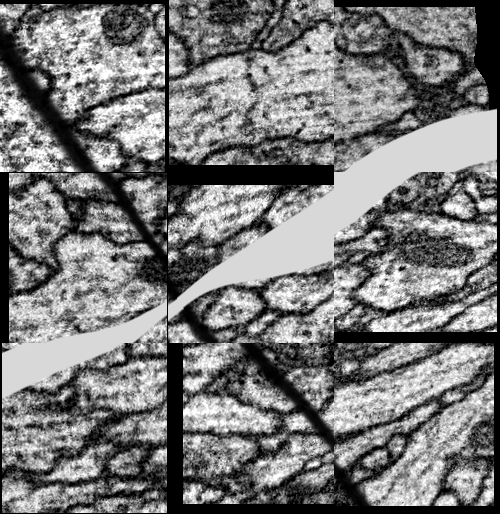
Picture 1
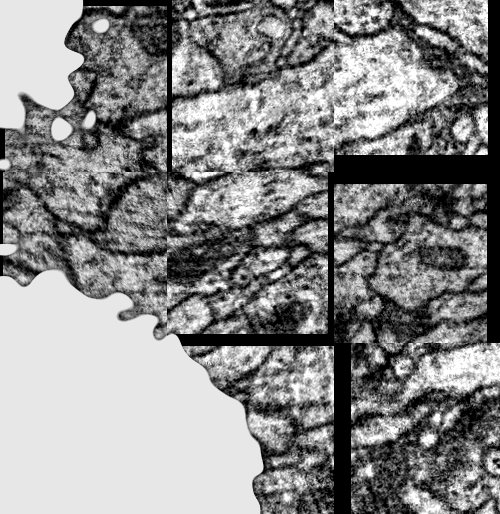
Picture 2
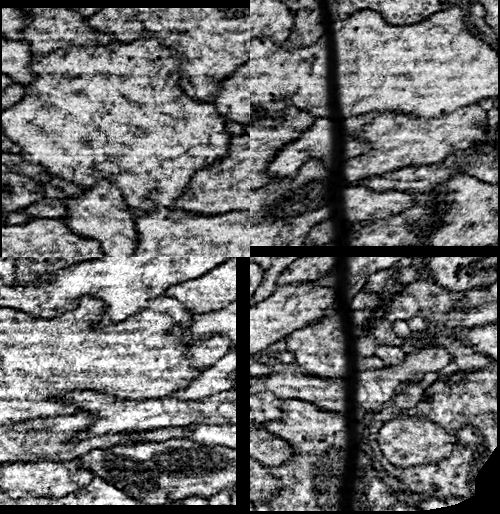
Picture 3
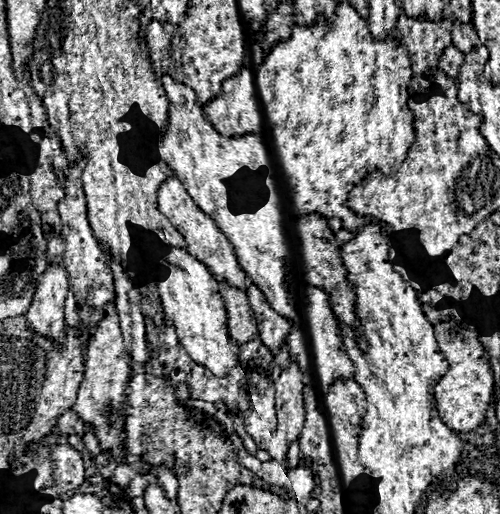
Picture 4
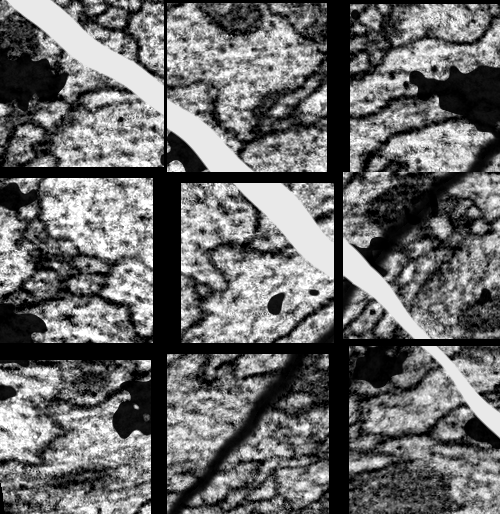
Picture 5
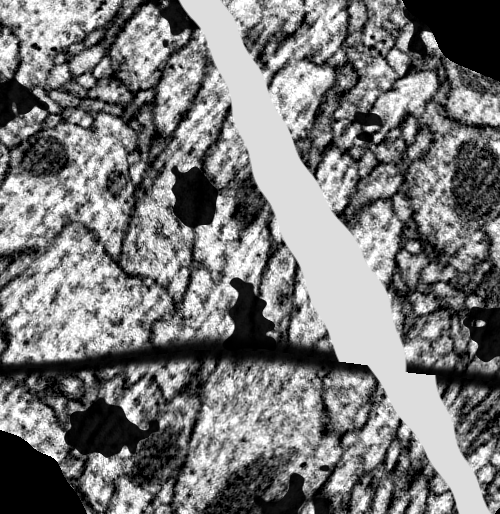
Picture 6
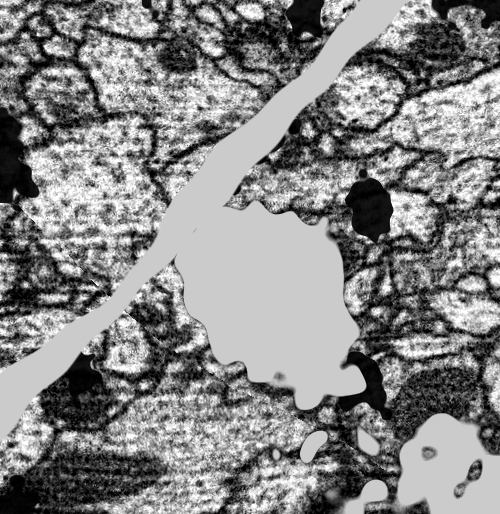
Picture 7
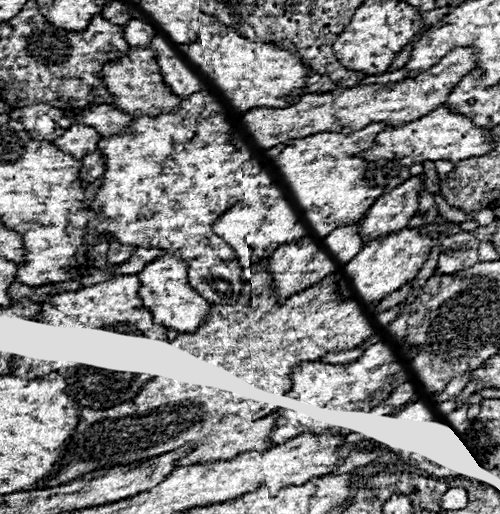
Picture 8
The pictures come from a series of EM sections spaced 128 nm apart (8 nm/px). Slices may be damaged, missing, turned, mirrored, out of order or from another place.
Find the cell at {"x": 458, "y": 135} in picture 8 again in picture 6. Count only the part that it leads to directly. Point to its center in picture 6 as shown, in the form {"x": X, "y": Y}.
{"x": 291, "y": 104}

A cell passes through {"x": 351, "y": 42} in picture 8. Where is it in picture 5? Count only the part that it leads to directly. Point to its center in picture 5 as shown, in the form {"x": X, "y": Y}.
{"x": 453, "y": 17}

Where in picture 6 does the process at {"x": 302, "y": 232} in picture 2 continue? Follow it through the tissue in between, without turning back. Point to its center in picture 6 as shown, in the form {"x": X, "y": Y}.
{"x": 408, "y": 96}

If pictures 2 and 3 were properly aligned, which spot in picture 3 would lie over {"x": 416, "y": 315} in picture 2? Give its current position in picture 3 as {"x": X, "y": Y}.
{"x": 431, "y": 282}

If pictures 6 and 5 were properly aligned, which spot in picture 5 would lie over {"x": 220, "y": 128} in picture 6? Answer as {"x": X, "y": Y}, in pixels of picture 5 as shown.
{"x": 443, "y": 129}

